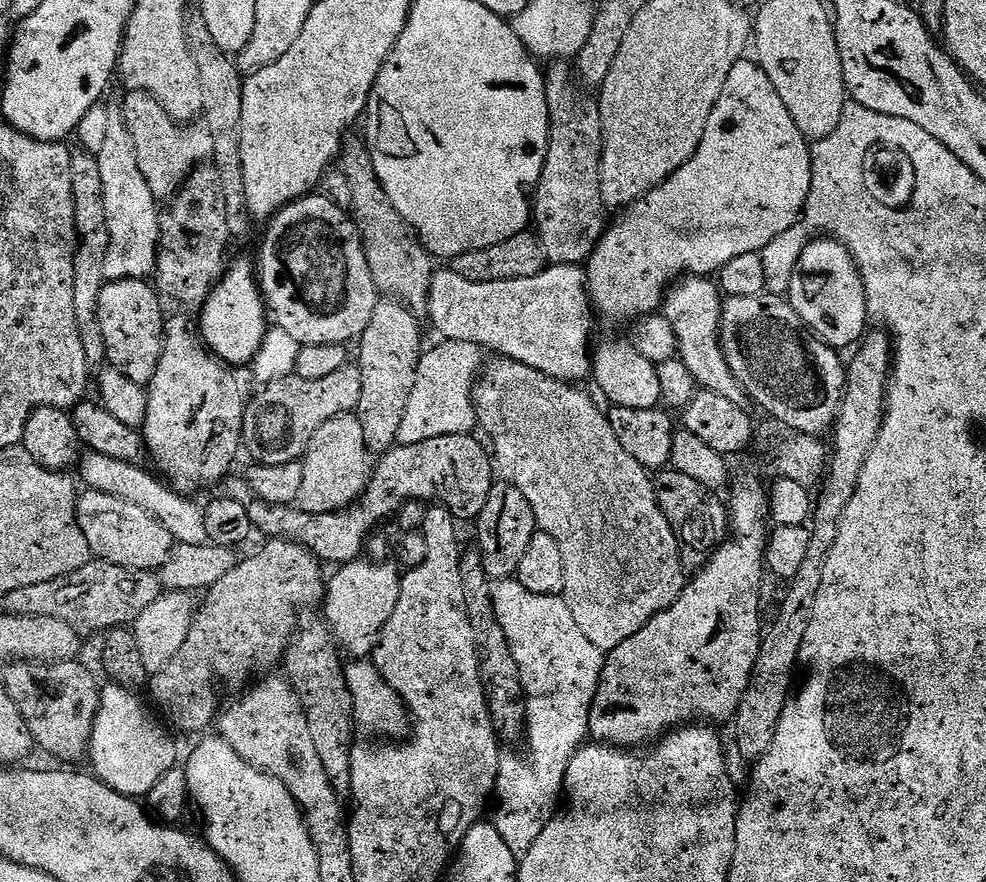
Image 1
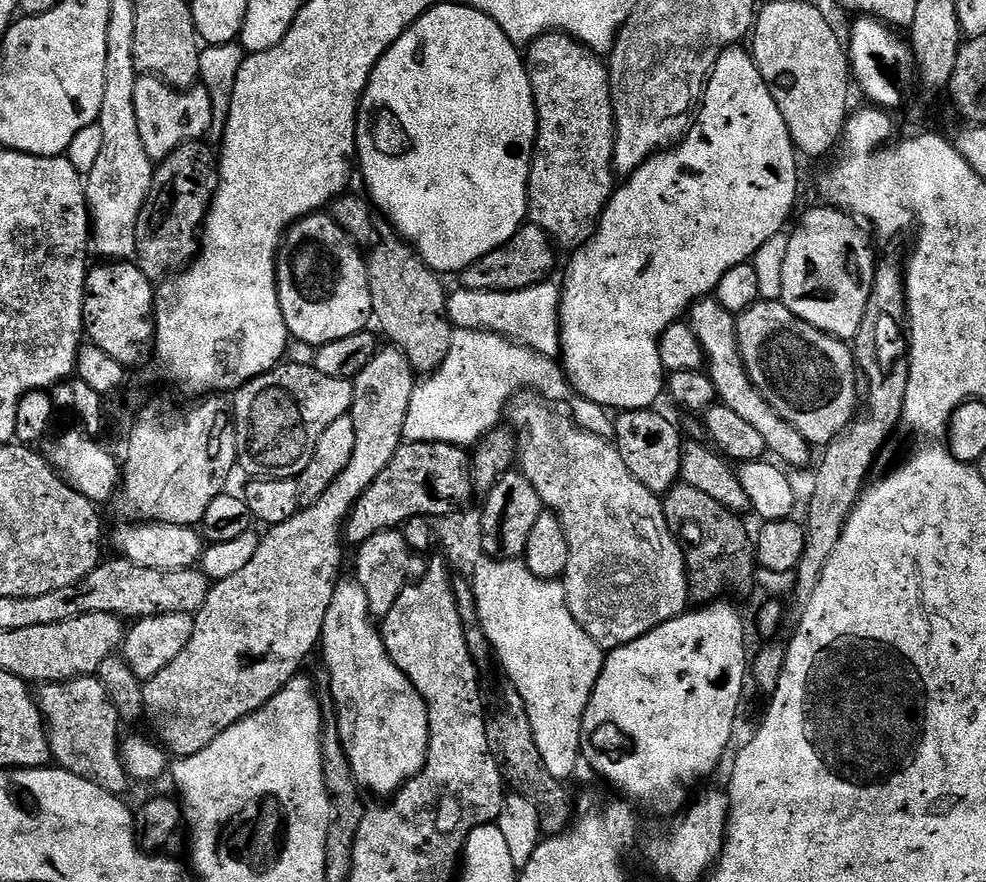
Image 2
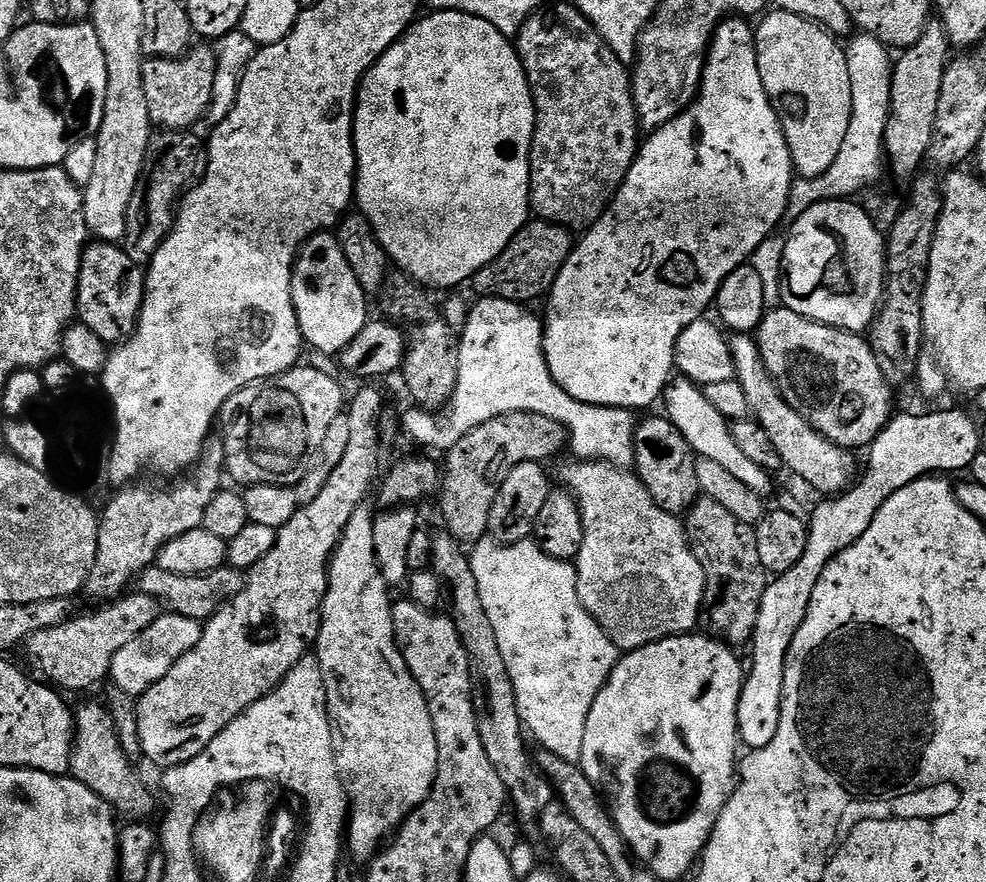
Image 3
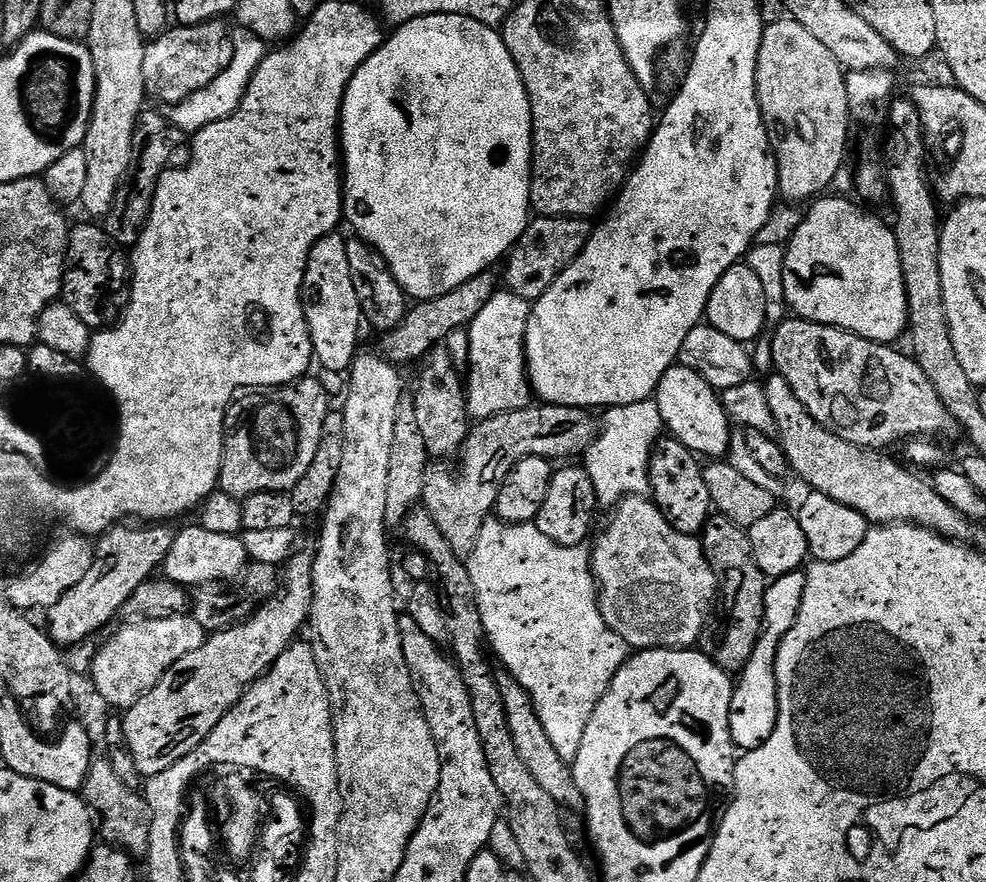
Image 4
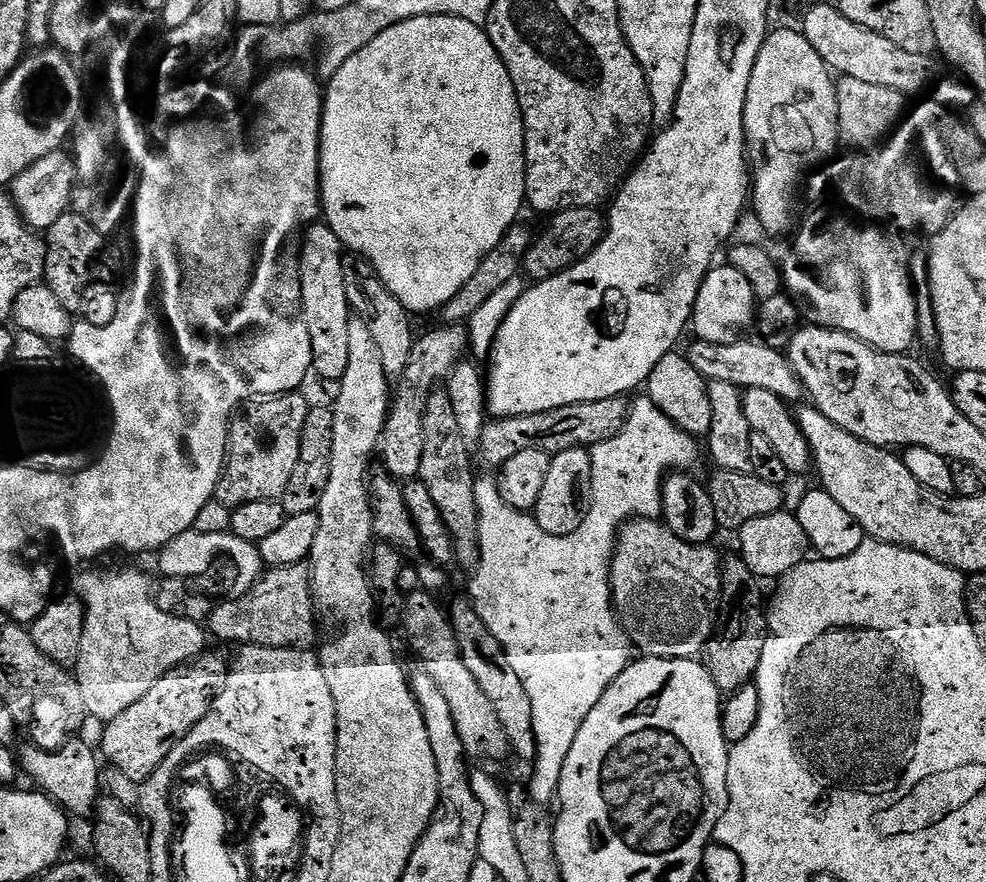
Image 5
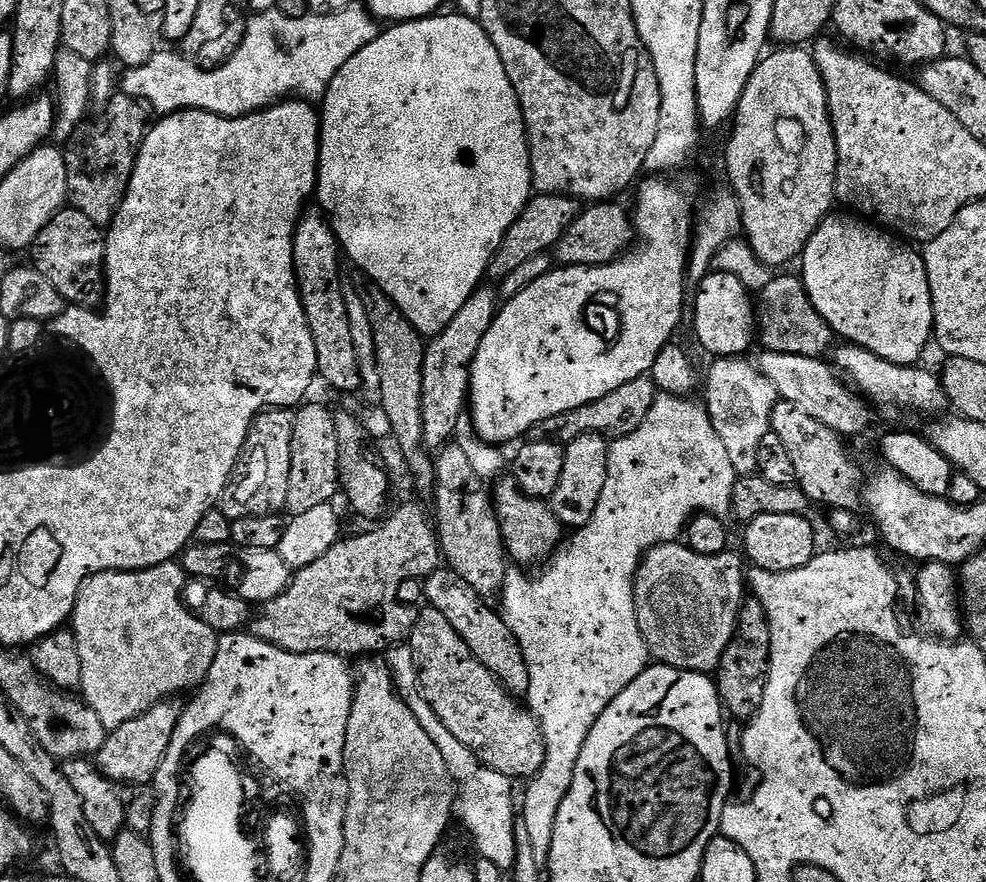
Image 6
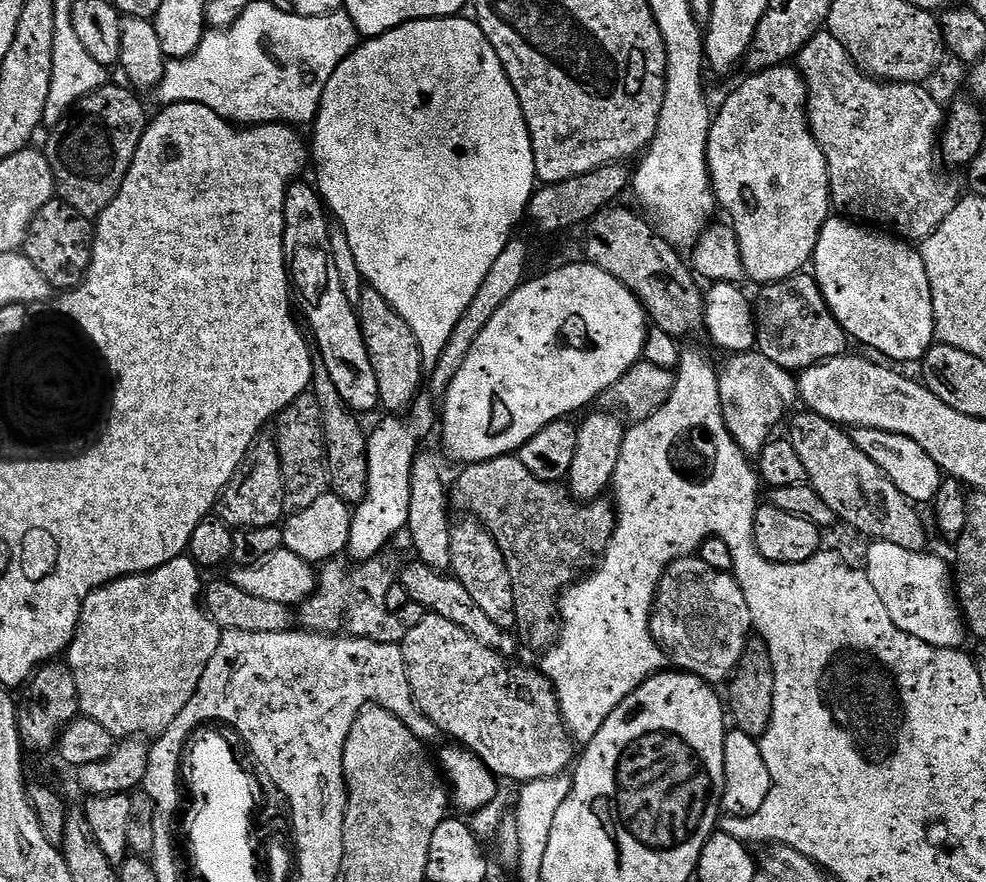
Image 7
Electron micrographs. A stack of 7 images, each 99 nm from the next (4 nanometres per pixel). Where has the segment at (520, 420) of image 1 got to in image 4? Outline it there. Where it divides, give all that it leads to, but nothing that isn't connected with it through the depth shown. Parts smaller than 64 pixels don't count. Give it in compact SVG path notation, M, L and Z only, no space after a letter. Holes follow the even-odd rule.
M647 495L625 496L609 516L612 517L608 525L601 530L596 545L590 548L602 618L606 618L606 624L614 634L628 643L629 649L695 649L710 623L718 600L718 581L710 562L706 562L703 543L695 536L674 530L674 526L666 522L660 508Z

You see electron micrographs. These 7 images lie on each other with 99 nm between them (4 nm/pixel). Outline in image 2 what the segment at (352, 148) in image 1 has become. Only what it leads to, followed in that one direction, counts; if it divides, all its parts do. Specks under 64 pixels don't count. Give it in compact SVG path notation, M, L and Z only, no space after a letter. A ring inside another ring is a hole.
M387 222L376 225L374 243L367 253L368 285L372 299L372 320L380 323L379 331L389 336L391 343L406 354L410 366L417 373L431 374L450 352L450 342L454 331L451 320L448 319L448 296L444 292L444 284L439 275L426 266L426 262L416 252L416 249L399 235L395 228Z

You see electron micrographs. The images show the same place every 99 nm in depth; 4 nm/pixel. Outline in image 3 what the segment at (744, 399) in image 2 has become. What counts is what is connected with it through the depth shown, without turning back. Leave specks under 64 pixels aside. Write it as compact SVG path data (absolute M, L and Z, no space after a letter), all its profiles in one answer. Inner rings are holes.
M736 334L728 341L730 354L736 367L735 380L740 383L746 394L749 413L770 434L774 447L778 450L778 458L782 458L784 468L792 471L800 480L805 480L810 487L820 494L840 494L853 483L852 456L853 453L839 444L832 443L810 426L806 418L802 418L786 403L782 394L776 389L776 383L770 379L764 369L760 348L755 339L748 334Z

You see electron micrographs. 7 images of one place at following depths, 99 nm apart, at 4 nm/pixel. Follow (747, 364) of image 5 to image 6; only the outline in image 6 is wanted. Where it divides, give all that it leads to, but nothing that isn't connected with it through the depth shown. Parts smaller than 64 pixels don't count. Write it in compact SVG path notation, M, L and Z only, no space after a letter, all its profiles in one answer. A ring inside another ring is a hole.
M761 351L759 355L754 365L774 384L779 399L794 402L798 410L810 414L810 418L818 418L818 422L830 426L839 436L851 438L867 430L873 409L859 392L841 379L831 363L823 364L823 359L798 354Z

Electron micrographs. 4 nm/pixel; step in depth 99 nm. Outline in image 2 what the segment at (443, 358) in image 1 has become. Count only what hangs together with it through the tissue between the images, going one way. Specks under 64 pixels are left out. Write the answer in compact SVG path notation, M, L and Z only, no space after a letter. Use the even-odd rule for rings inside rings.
M457 328L452 333L450 352L435 372L427 377L425 382L417 383L414 394L410 398L410 410L406 410L406 426L403 439L407 443L442 442L457 444L459 448L467 449L475 446L501 423L500 415L505 415L510 401L517 394L531 390L535 395L552 401L553 404L567 405L570 381L561 365L551 356L543 356L526 346L507 340L496 332L482 330L466 330Z

